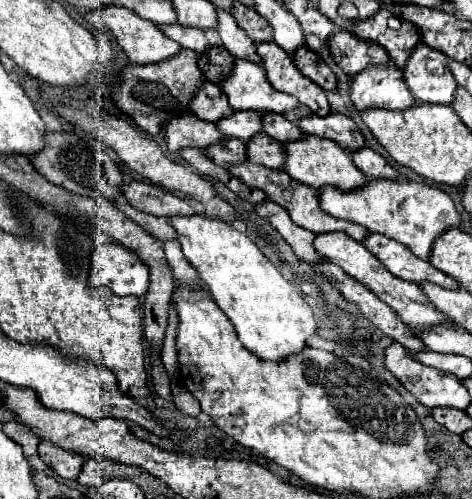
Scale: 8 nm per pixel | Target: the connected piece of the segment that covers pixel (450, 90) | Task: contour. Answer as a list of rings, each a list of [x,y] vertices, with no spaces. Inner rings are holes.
[[[420,44],[412,50],[414,54],[408,58],[404,72],[404,80],[412,96],[420,102],[432,102],[432,104],[450,104],[454,100],[456,92],[456,80],[450,70],[436,76],[426,72],[426,58],[436,58],[446,62],[446,56],[440,50],[434,50],[426,44]]]

